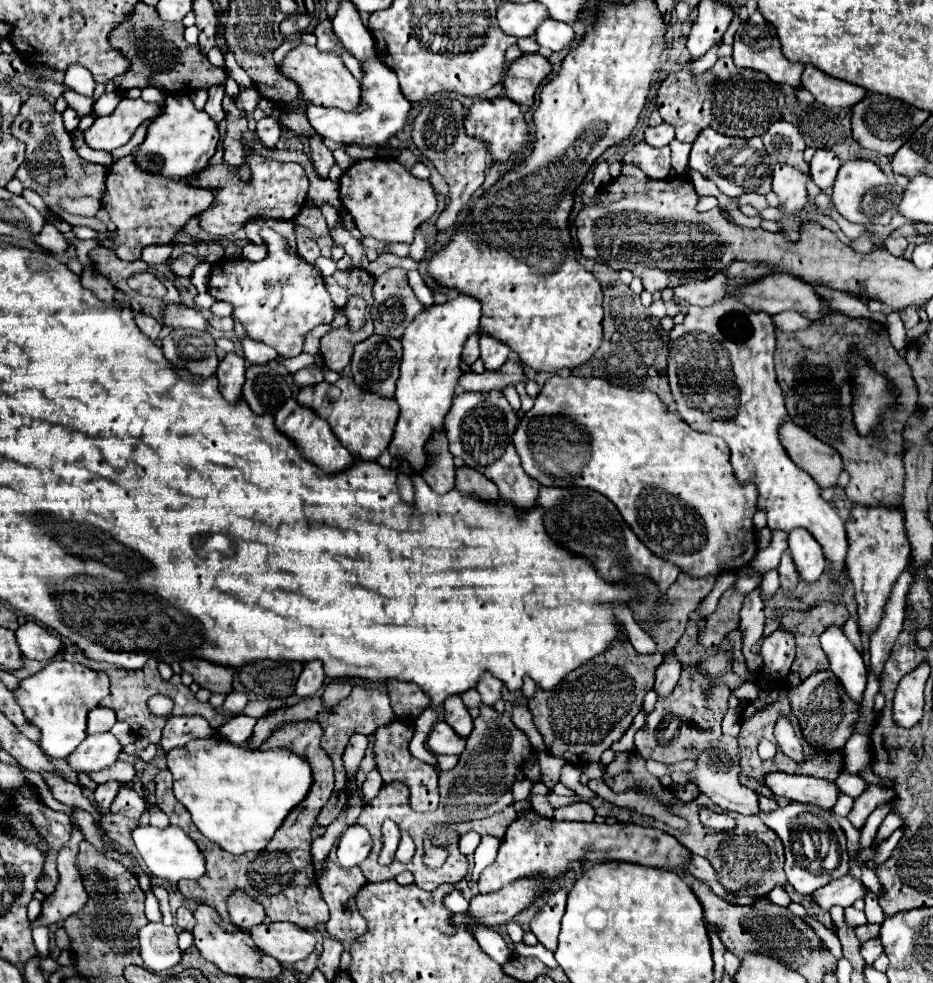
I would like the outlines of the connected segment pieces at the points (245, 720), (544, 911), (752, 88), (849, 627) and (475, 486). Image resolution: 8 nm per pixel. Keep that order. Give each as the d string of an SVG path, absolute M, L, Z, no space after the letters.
M243 714L243 716L231 716L231 718L219 728L219 732L221 732L221 736L223 736L225 742L235 744L235 746L243 746L243 744L249 740L255 722L257 722L255 718L249 718L249 716L245 716L245 714Z
M565 890L555 892L549 896L547 904L537 912L537 916L531 920L531 932L539 938L539 942L555 952L557 950L557 936L559 936L559 922L565 912Z
M729 56L719 58L713 68L695 76L691 72L693 60L683 64L681 70L671 72L657 90L657 110L665 122L675 128L675 138L693 142L701 128L715 128L719 134L753 138L763 136L767 128L781 120L785 94L781 86L771 80L759 80L755 70L737 68Z
M850 616L847 622L845 623L843 631L845 632L847 638L851 640L852 644L862 654L863 647L862 647L862 640L861 640L858 624L852 616Z
M469 466L457 468L457 472L455 472L455 488L459 492L477 494L479 498L487 498L487 500L497 500L499 498L497 486L487 476L471 470Z

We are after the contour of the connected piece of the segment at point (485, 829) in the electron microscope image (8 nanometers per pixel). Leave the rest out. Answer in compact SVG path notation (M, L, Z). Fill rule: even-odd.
M513 804L503 808L501 812L493 814L493 816L487 816L487 818L481 818L481 820L471 820L471 822L461 822L457 826L451 826L451 830L455 830L459 836L467 834L467 832L477 832L481 836L489 834L489 836L495 836L495 838L503 838L505 834L505 828L507 824L511 824L515 818L515 808Z

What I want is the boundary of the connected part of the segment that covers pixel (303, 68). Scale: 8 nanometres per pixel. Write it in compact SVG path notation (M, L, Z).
M299 42L293 50L287 52L279 70L285 78L293 80L299 86L299 92L303 94L303 100L307 104L339 108L345 112L351 112L359 104L359 96L361 96L359 82L353 78L353 74L343 64L341 56L337 56L335 52L319 52L315 46Z

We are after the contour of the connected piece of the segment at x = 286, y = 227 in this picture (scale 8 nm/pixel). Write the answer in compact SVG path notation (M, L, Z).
M281 222L283 224L283 236L287 238L287 250L289 252L297 252L297 248L295 248L295 234L293 234L293 230L295 230L295 224L293 222Z

